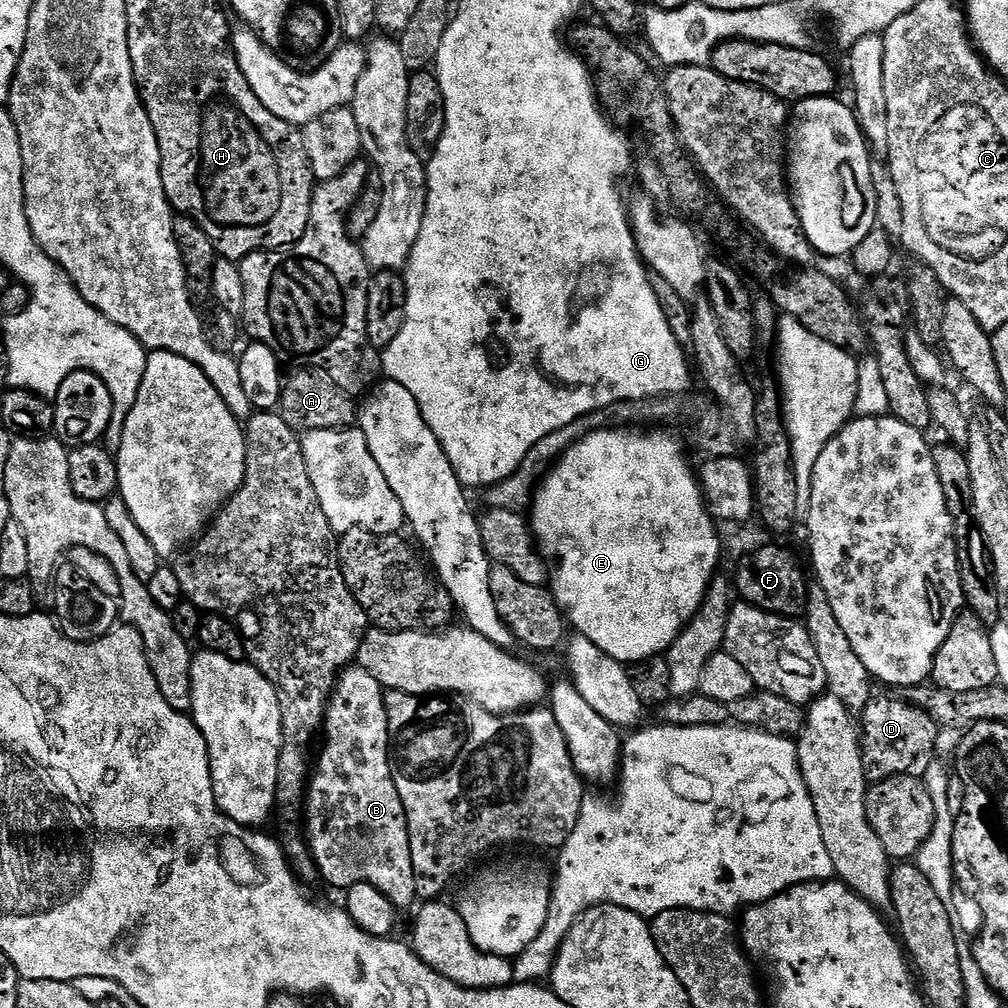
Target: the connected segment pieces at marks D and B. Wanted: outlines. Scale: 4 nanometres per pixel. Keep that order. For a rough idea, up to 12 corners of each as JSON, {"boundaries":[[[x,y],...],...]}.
{"boundaries":[[[874,698],[862,719],[864,777],[923,777],[938,735],[925,712]],[[339,673],[306,789],[319,879],[417,903],[385,689]]]}

